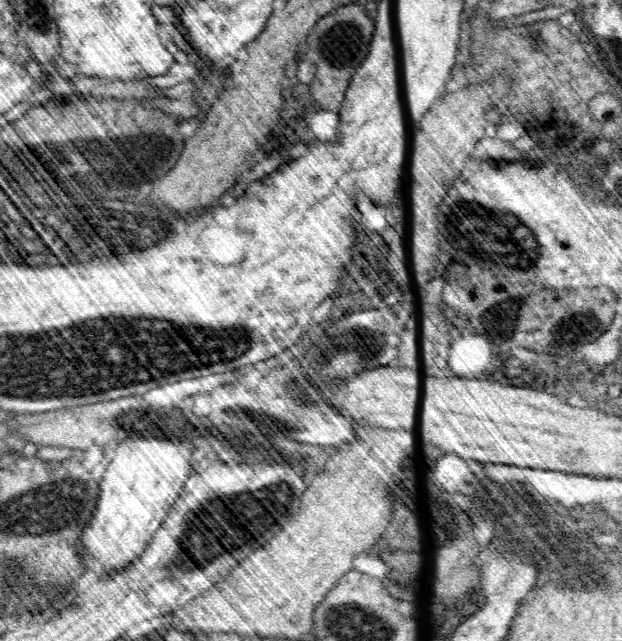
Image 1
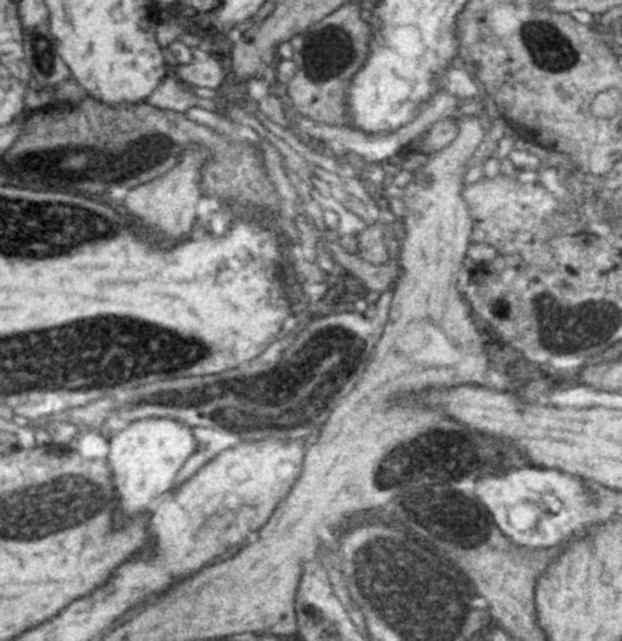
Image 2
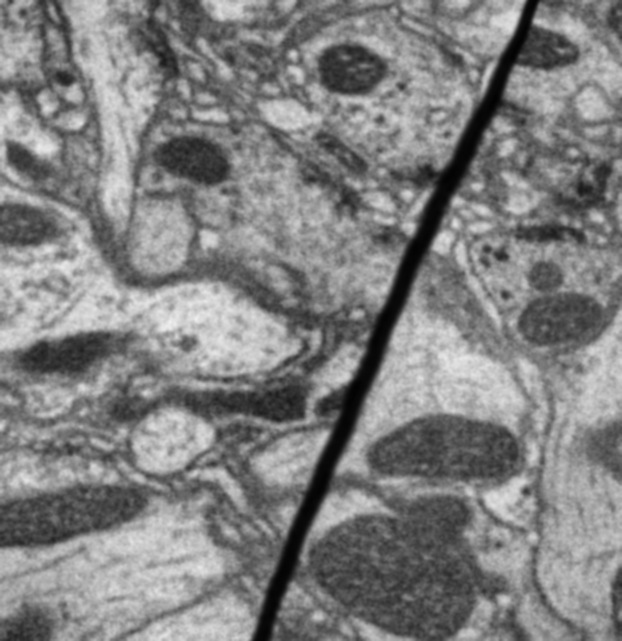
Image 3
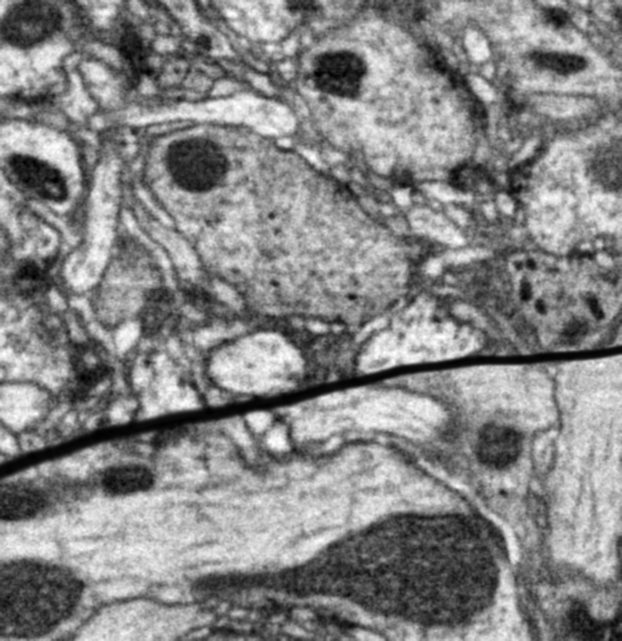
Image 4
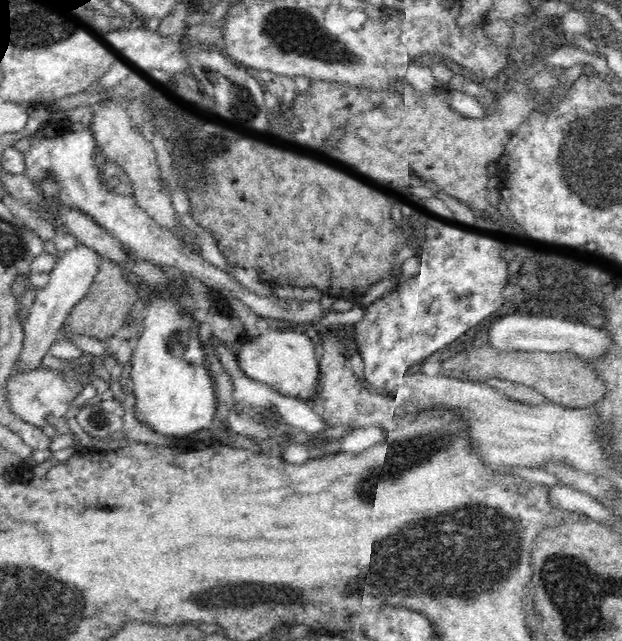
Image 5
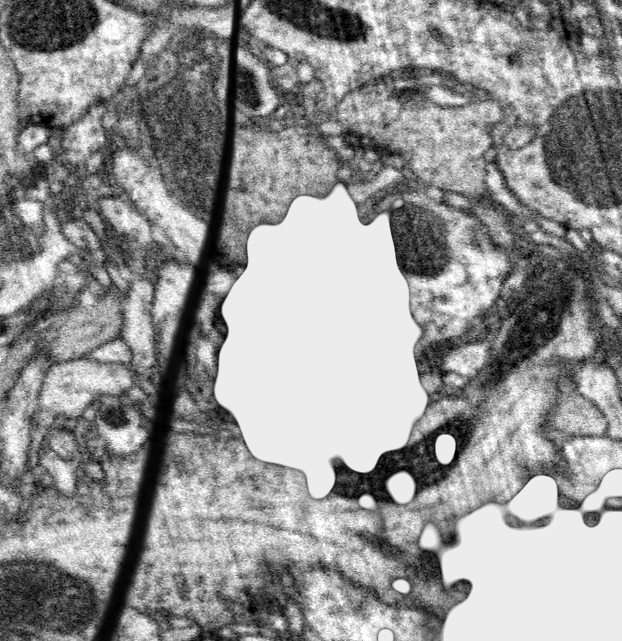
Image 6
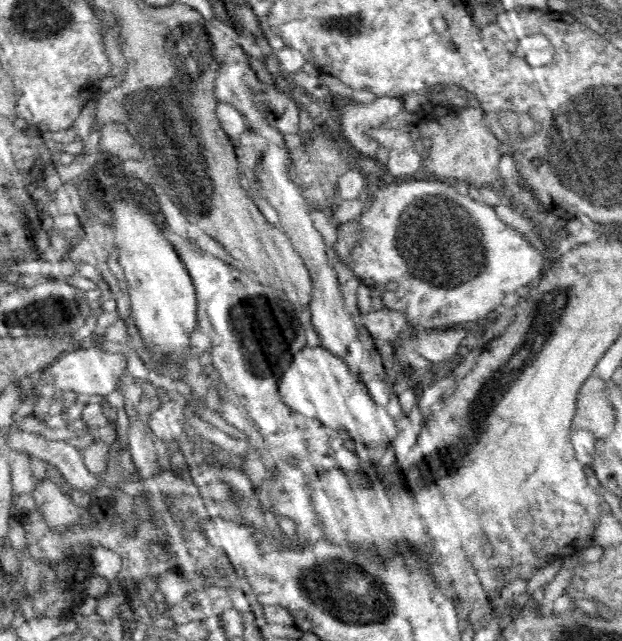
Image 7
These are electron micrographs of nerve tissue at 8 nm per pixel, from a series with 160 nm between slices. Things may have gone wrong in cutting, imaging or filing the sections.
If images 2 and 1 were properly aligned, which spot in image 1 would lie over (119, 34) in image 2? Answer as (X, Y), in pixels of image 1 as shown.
(127, 34)

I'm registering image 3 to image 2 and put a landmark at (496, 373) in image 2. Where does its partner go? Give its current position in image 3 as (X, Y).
(479, 366)

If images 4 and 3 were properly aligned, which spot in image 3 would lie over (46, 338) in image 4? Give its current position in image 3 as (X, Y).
(52, 330)

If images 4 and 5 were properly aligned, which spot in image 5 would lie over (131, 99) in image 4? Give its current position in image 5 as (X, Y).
(137, 88)

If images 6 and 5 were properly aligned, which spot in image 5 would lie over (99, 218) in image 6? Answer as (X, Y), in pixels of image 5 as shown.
(91, 215)

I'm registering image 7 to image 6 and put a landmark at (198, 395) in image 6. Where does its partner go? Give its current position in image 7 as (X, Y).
(224, 400)

